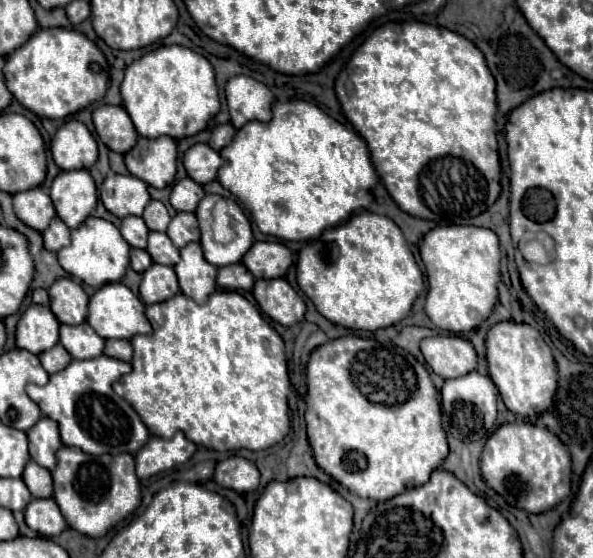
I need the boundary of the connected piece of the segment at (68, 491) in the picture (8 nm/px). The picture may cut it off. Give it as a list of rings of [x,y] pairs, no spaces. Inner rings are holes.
[[[62,447],[58,451],[58,465],[52,477],[54,477],[54,499],[58,501],[58,507],[62,509],[66,523],[88,537],[104,537],[118,521],[122,521],[140,505],[140,481],[134,473],[134,457],[130,453],[120,453],[118,457],[110,455],[94,457],[74,447]]]

